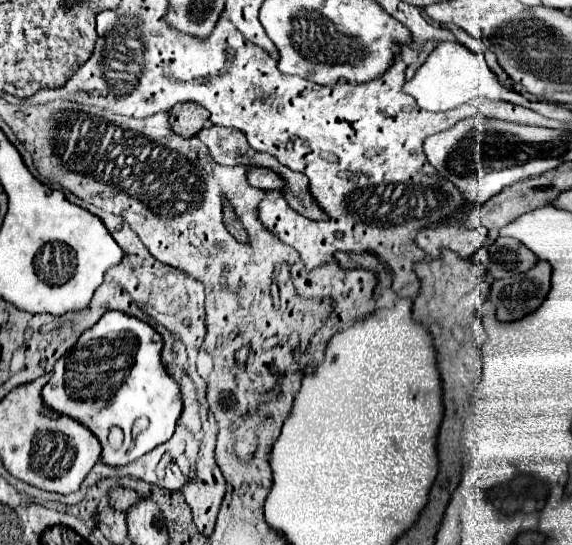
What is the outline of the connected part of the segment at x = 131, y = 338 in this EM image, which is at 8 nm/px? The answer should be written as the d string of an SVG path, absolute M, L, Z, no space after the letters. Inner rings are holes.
M107 311L91 329L87 329L79 337L79 341L75 343L73 349L69 349L63 357L57 359L49 383L43 387L45 405L51 407L55 413L67 415L67 417L79 421L81 425L85 425L87 429L91 429L103 447L101 461L111 467L123 467L123 465L143 457L151 449L169 441L175 431L175 423L181 415L183 405L181 405L181 395L179 395L177 383L167 375L167 371L161 363L161 357L159 357L161 347L163 347L163 339L151 325L147 325L135 317L129 317L125 313L119 313L119 311ZM139 417L147 417L149 427L139 435L139 441L133 441L131 427ZM111 425L119 425L125 431L125 443L117 451L111 449L107 443L107 433L109 433Z

